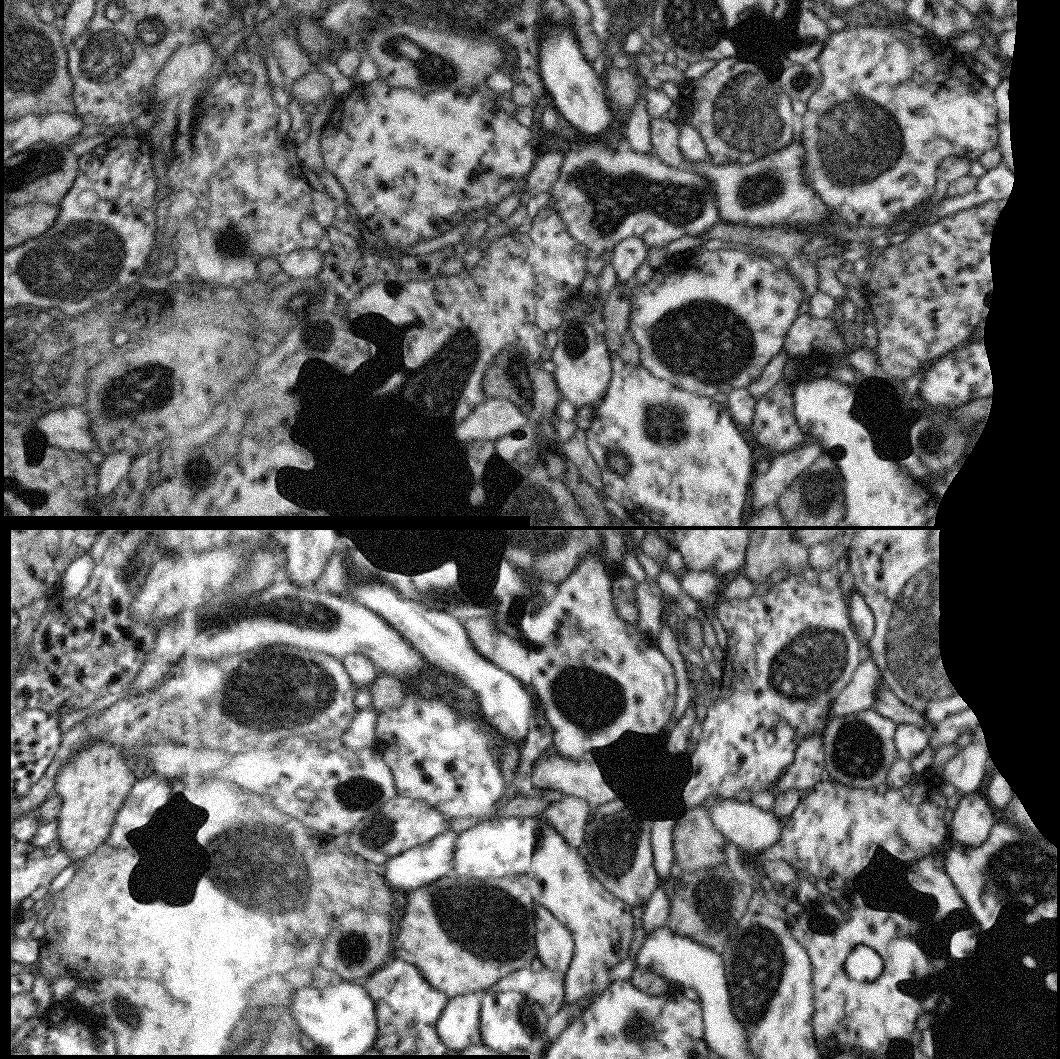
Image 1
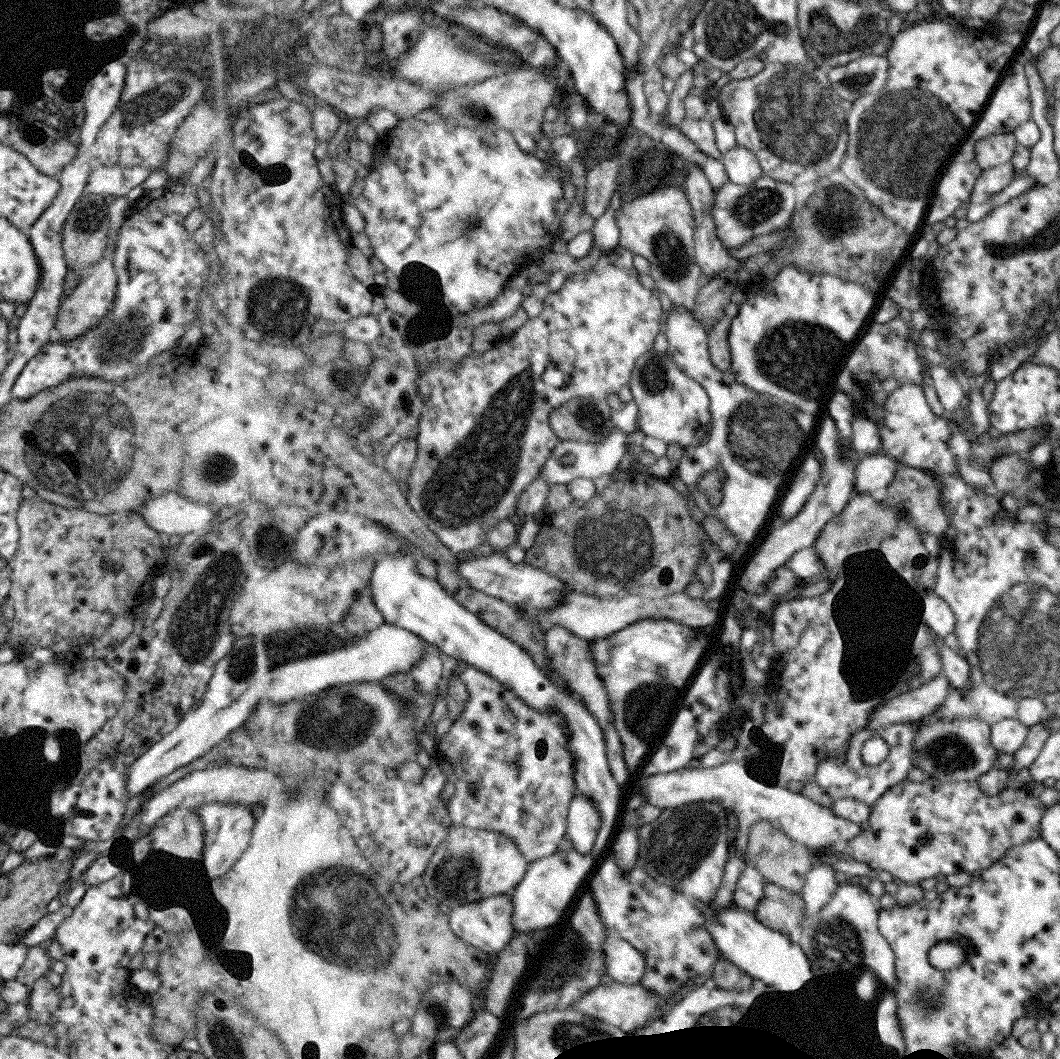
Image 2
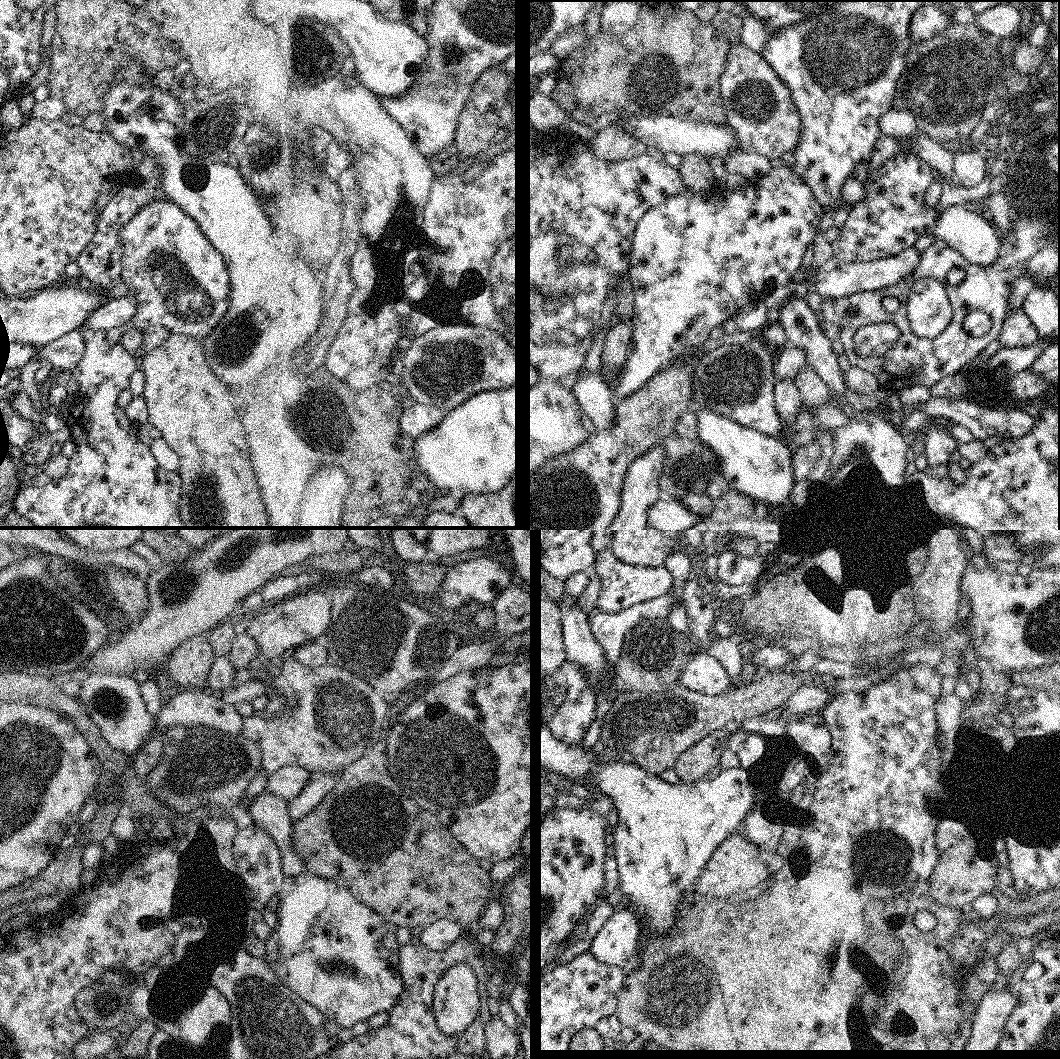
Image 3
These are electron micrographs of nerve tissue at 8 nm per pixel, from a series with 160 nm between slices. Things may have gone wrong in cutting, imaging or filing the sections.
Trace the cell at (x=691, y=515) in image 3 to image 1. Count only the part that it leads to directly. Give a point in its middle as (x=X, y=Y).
(x=555, y=943)

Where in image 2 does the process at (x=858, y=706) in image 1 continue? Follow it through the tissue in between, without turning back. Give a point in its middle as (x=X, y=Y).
(x=925, y=702)

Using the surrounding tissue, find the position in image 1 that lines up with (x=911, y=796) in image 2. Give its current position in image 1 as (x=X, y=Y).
(x=825, y=800)

